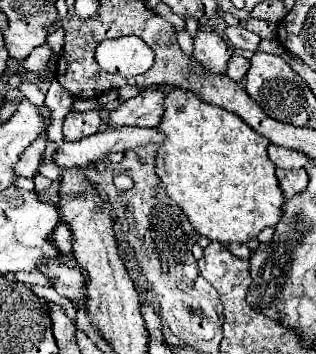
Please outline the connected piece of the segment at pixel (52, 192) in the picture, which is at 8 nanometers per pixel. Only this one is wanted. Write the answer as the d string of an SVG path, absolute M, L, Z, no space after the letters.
M52 181L52 185L46 191L36 191L36 195L40 201L52 203L54 207L60 209L60 183L58 181Z

